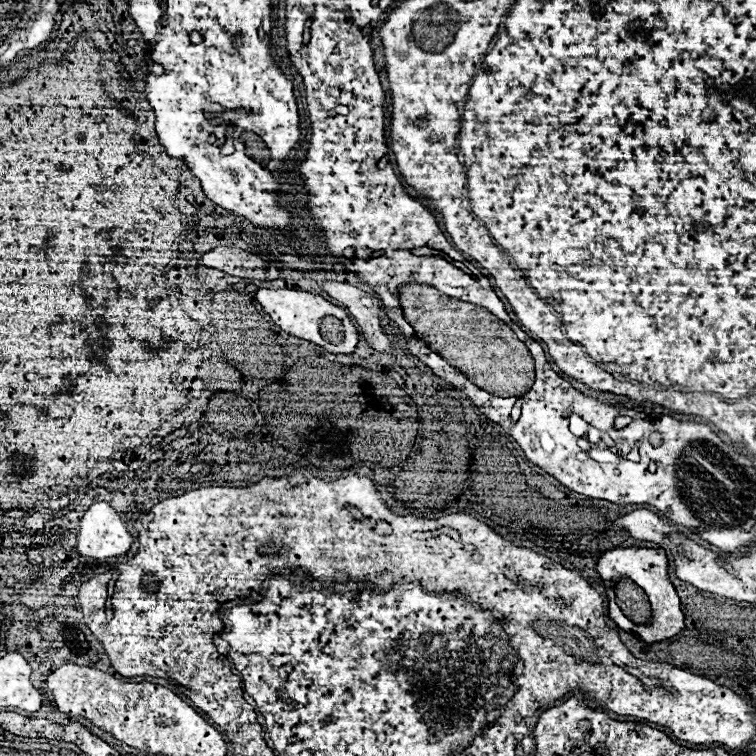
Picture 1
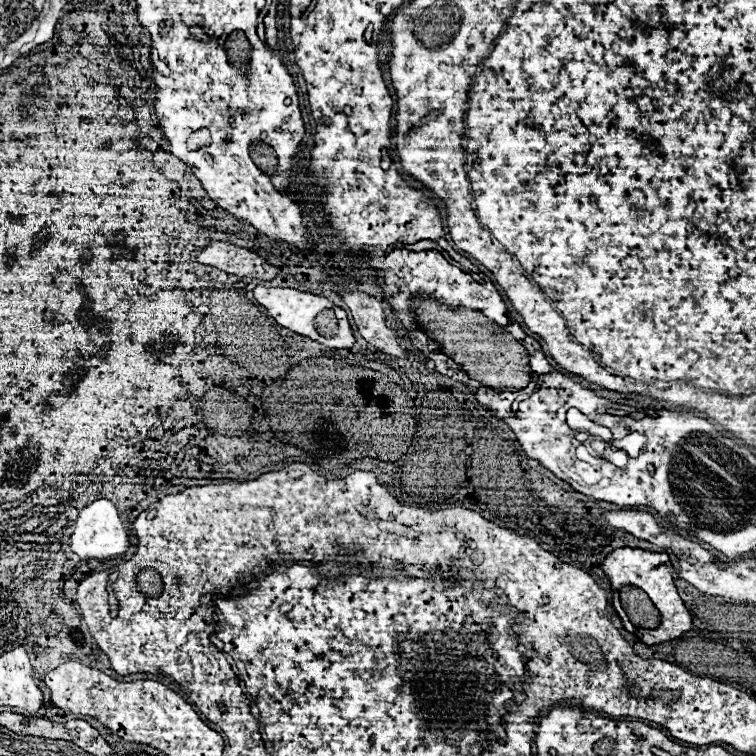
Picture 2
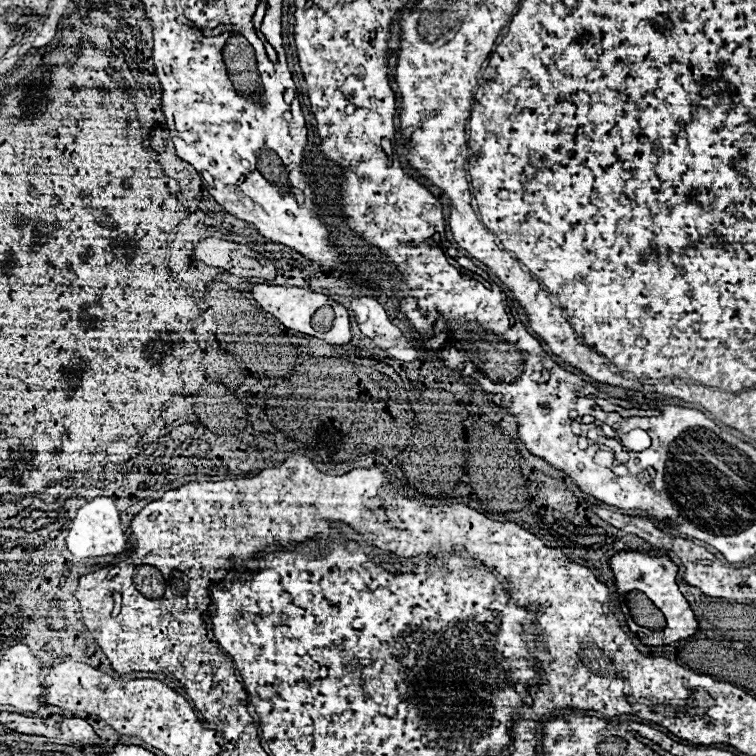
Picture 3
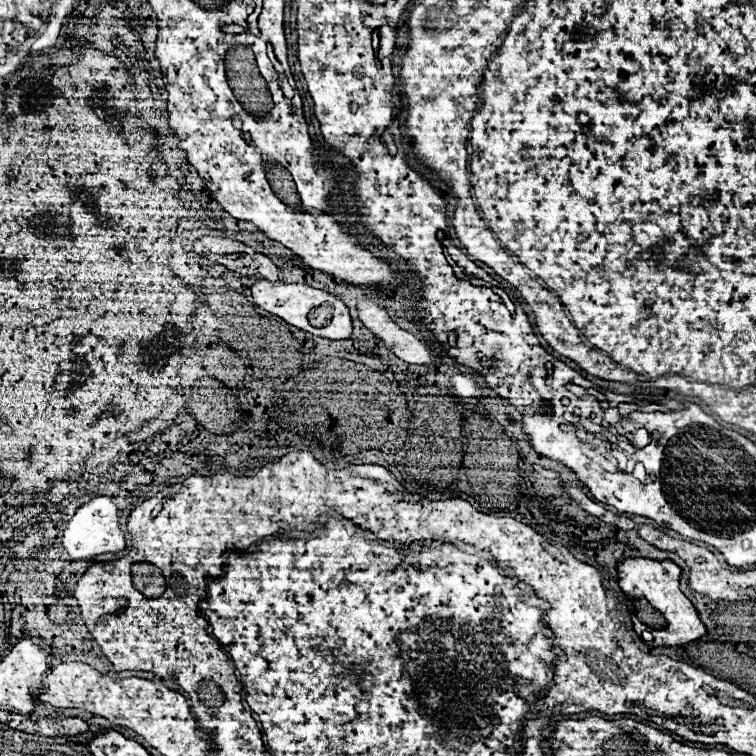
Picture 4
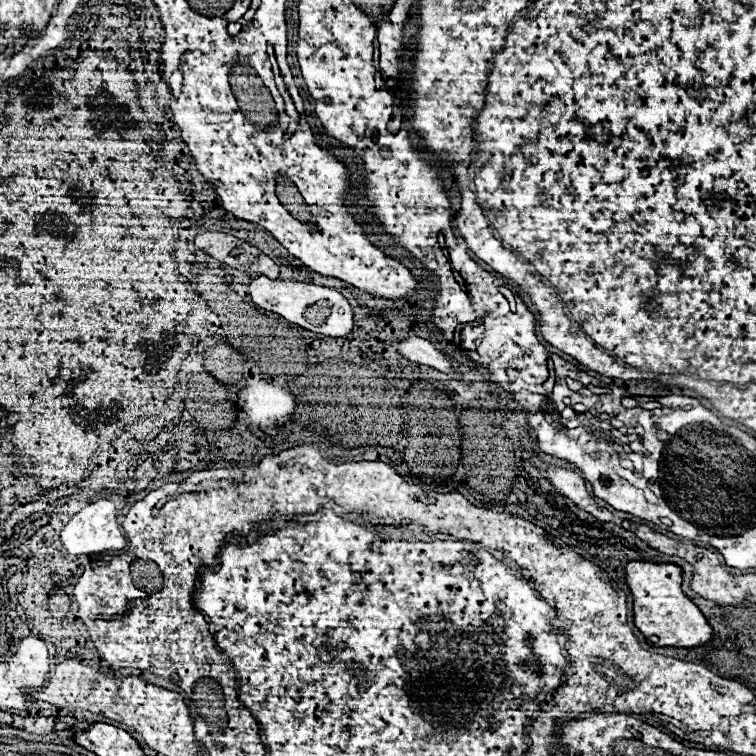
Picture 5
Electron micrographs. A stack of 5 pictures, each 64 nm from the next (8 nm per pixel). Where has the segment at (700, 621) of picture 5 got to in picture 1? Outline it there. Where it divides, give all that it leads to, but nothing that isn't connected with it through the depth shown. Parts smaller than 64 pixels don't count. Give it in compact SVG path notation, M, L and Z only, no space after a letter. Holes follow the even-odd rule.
M614 548L614 550L608 550L608 552L604 552L600 556L596 570L598 570L600 578L606 584L608 616L620 629L626 632L634 632L640 640L652 644L652 642L668 640L668 638L676 636L684 628L684 612L680 608L680 598L678 598L678 594L676 594L676 590L674 590L674 586L670 582L670 576L668 576L668 558L666 558L664 550L650 550L650 548ZM620 576L630 578L632 582L636 582L648 594L648 600L652 604L652 622L650 624L644 624L644 626L642 624L634 624L623 614L617 605L614 586L616 578L620 578Z

